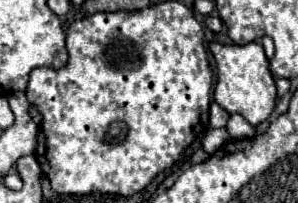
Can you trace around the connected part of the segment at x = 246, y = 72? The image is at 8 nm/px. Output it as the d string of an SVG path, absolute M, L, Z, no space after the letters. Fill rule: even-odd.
M256 42L246 46L222 46L210 44L210 50L218 64L218 82L214 88L214 100L230 114L240 114L254 128L268 120L276 108L276 82L270 72L270 62L264 54L264 48Z

